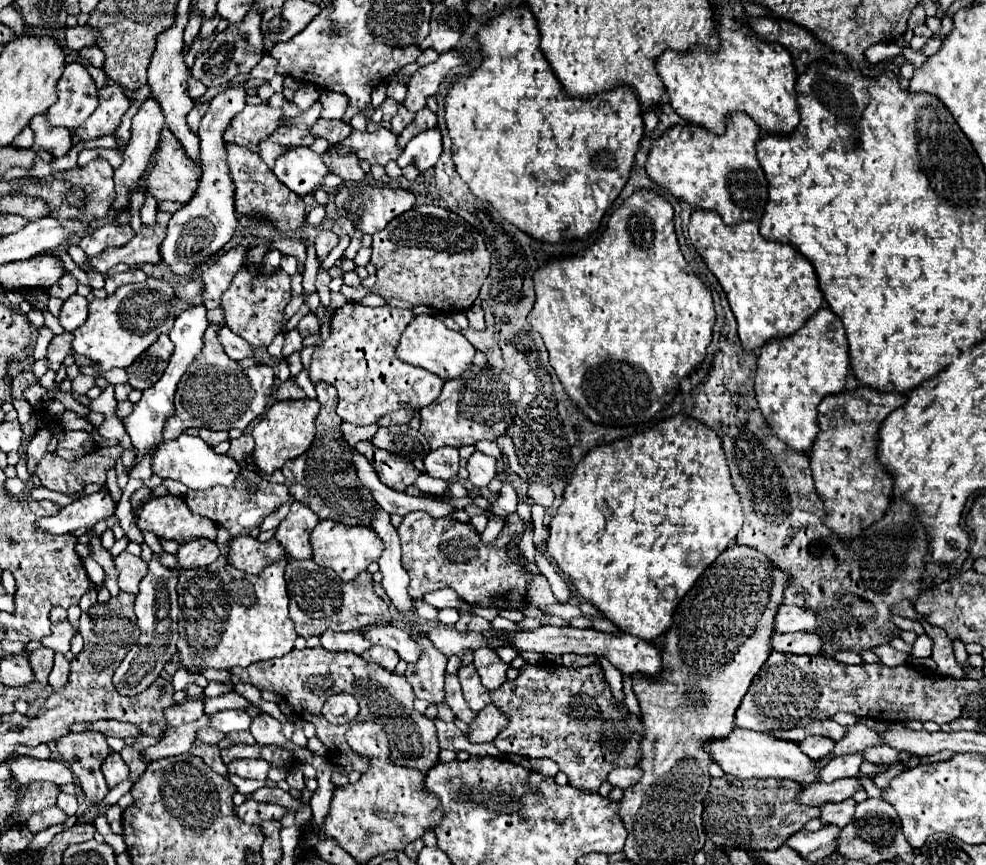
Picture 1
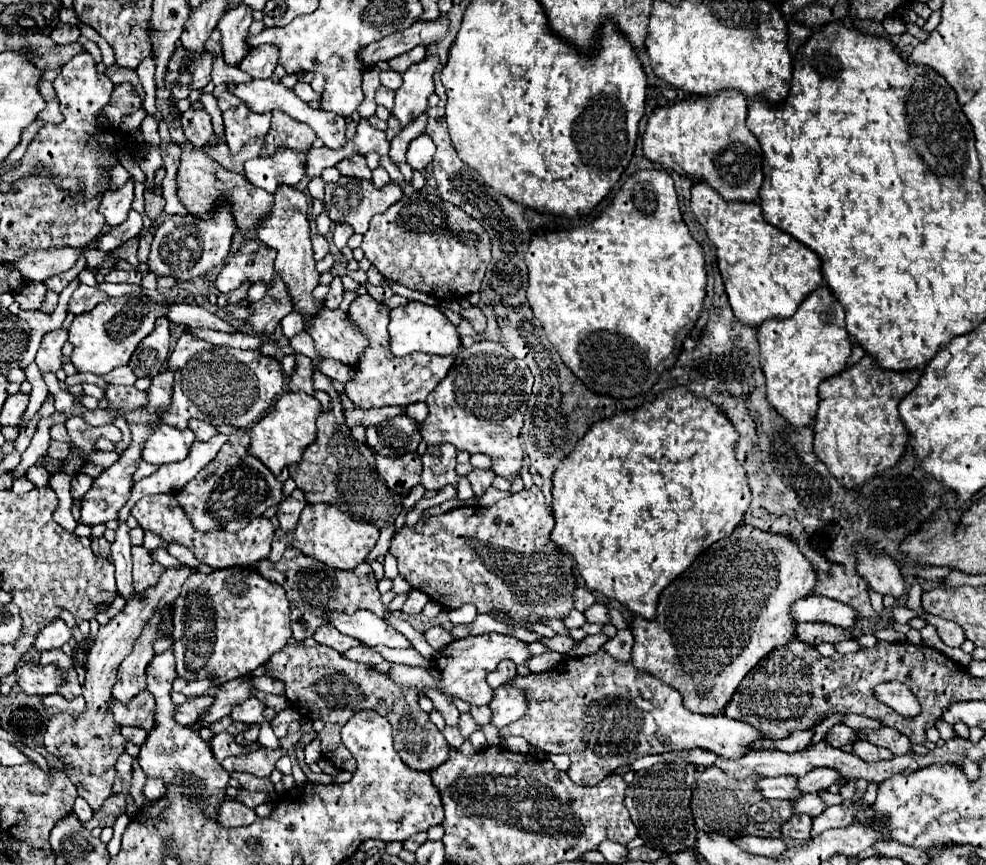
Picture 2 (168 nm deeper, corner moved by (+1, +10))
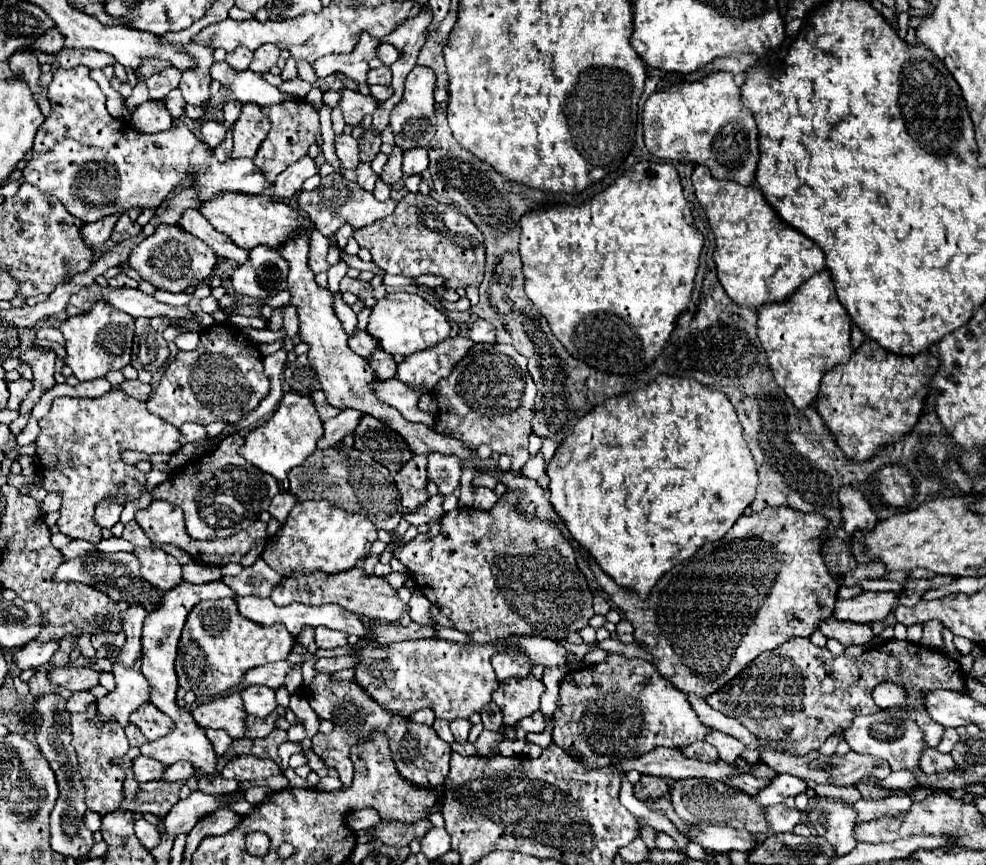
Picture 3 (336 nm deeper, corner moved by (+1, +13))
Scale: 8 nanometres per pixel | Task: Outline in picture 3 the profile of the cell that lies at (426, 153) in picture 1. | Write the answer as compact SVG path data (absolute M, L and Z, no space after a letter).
M414 147L404 153L404 165L402 165L404 175L420 175L426 167L428 167L428 151L426 149Z

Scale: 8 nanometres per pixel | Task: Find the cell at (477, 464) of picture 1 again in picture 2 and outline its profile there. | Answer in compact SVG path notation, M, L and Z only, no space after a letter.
M474 468L474 470L468 474L468 480L470 480L472 490L474 490L474 496L482 496L482 494L490 488L494 476L496 476L496 474L494 474L492 470L478 470L478 468Z

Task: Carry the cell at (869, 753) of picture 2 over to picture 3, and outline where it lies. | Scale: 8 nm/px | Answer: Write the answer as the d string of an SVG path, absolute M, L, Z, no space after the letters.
M854 751L846 753L846 755L830 755L830 757L820 757L820 761L834 761L836 769L834 773L830 773L834 785L854 785L864 777L878 777L884 779L890 775L890 765L886 765L886 761L876 759L876 757L868 757L868 755L858 755Z

